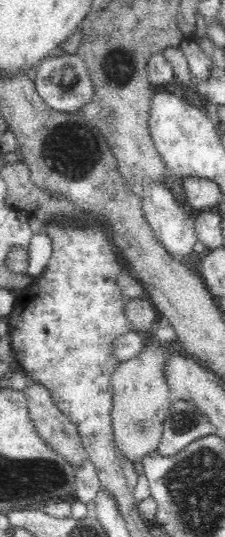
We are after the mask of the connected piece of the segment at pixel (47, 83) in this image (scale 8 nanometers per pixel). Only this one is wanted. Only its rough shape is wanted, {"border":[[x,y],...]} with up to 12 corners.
{"border":[[78,54],[53,55],[35,79],[41,100],[77,112],[95,87]]}

